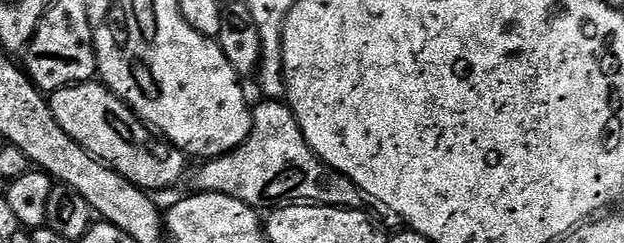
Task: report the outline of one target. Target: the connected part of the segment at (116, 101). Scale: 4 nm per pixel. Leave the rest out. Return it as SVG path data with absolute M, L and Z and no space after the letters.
M102 83L70 85L50 94L49 104L65 135L137 186L148 191L167 189L183 172L188 172L185 162L166 161L155 150L154 143L147 138L144 122L138 120L135 112Z

